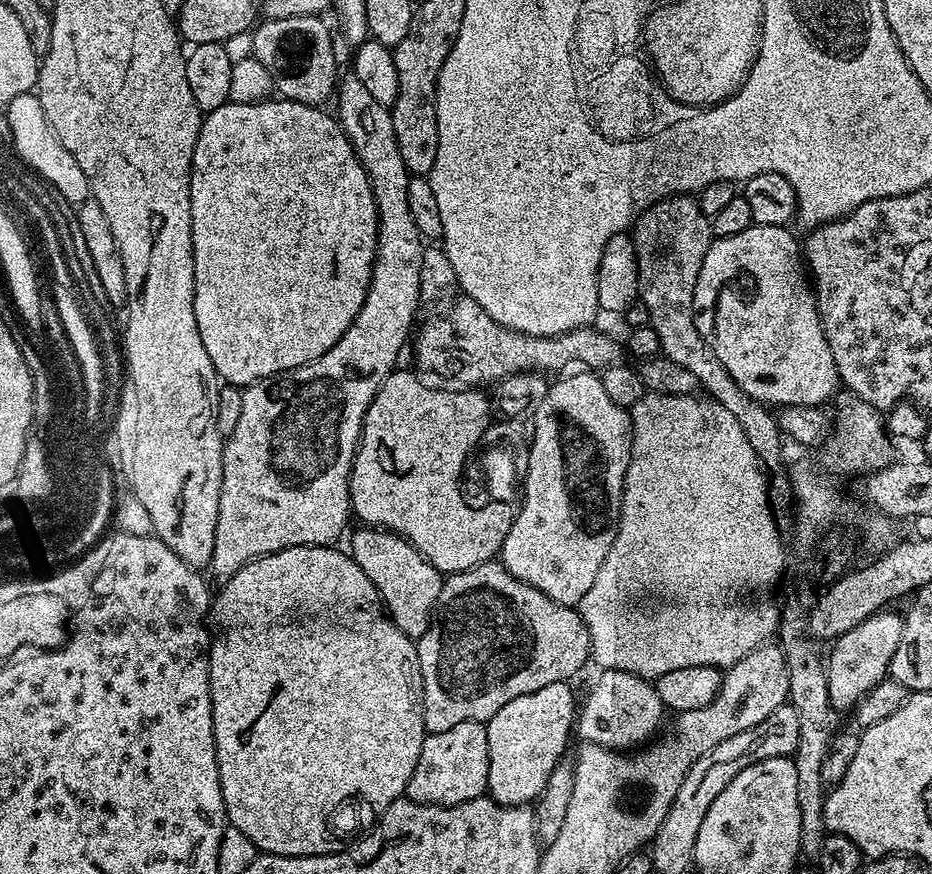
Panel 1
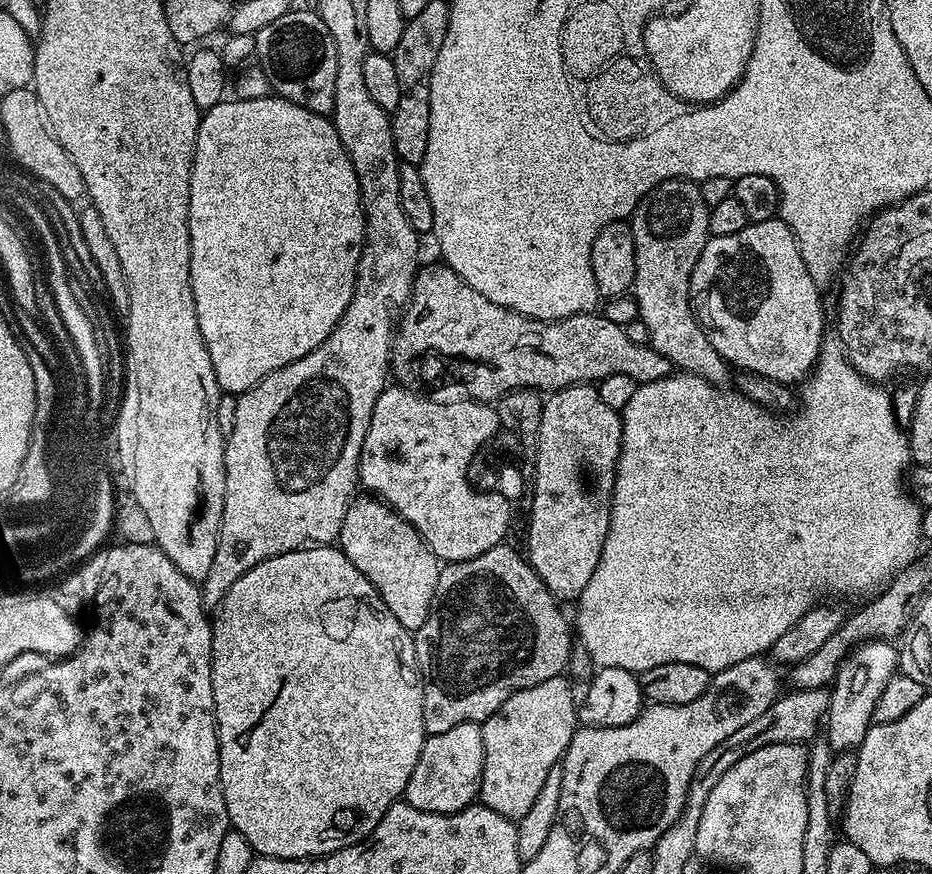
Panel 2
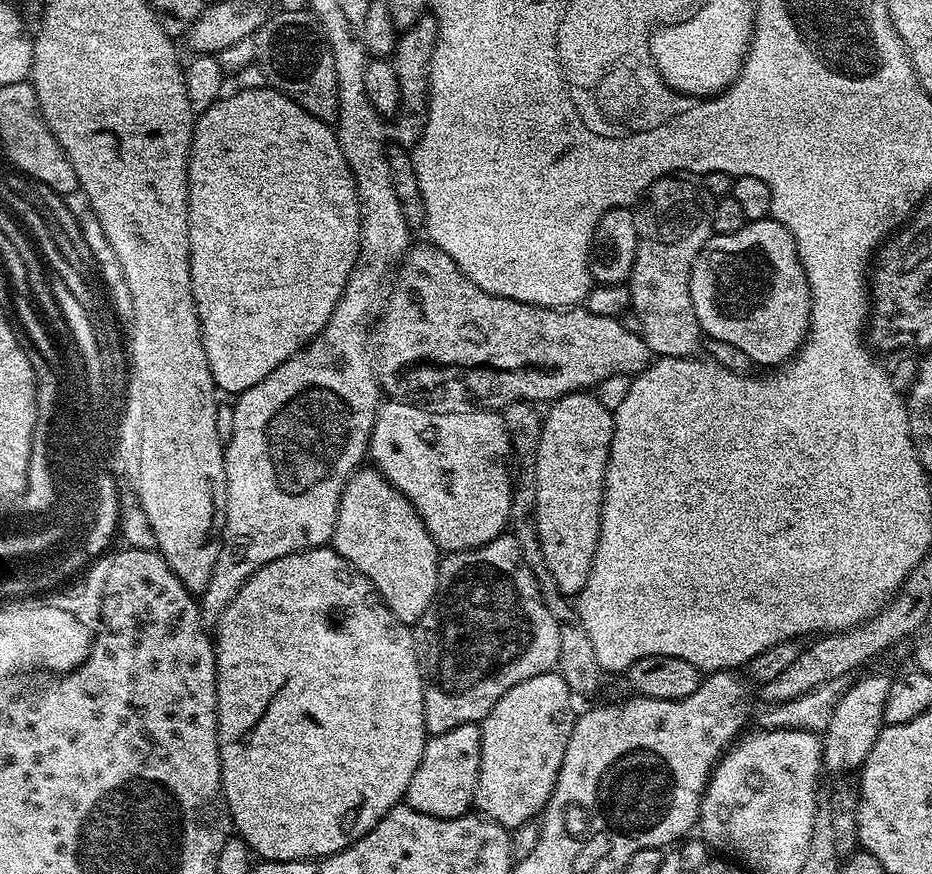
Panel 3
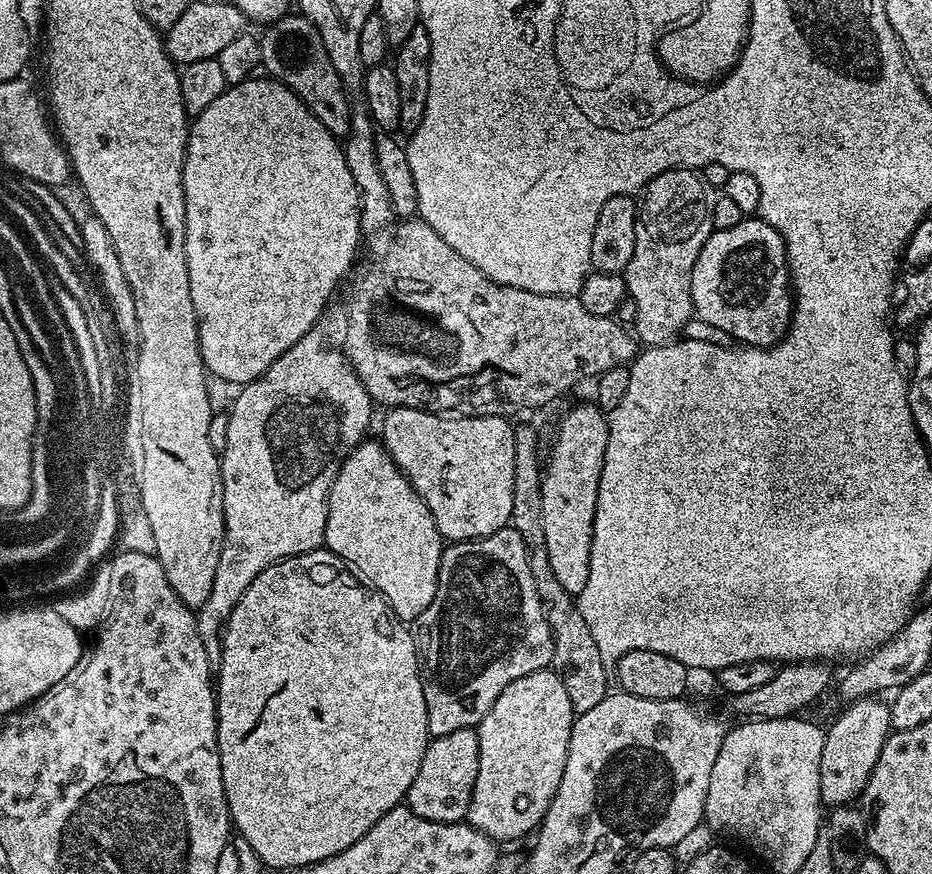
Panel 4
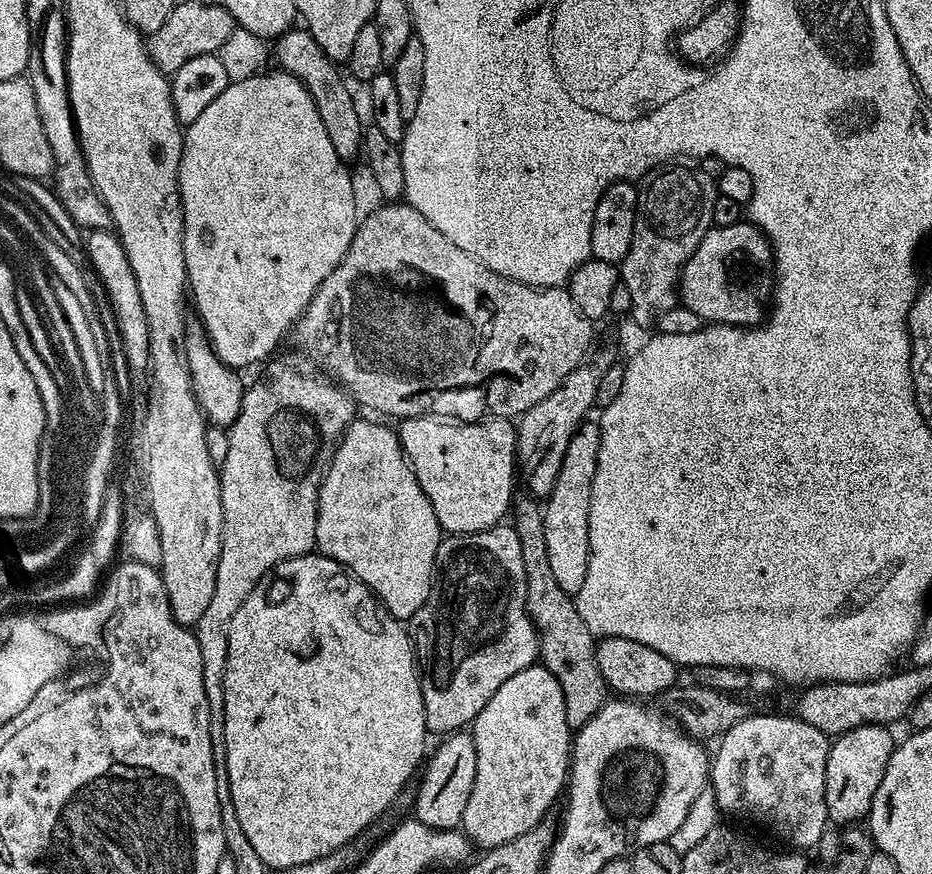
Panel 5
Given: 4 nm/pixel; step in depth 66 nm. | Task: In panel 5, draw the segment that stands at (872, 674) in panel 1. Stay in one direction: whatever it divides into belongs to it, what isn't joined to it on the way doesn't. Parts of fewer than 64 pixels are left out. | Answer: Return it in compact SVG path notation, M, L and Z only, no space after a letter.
M867 724L844 732L831 741L824 773L828 818L833 825L852 826L867 817L878 782L882 782L882 774L886 774L886 762L890 762L894 747L892 731L891 727L882 724Z

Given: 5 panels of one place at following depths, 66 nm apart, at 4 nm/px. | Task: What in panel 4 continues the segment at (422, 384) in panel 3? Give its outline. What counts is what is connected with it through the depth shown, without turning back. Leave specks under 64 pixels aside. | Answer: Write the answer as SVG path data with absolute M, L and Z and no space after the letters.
M419 218L401 219L395 226L389 227L383 234L377 235L368 252L368 261L359 265L358 271L351 277L352 285L348 292L352 295L353 304L348 308L348 333L342 336L342 351L348 357L348 362L356 372L356 377L366 386L370 398L377 405L385 404L385 409L393 408L423 408L430 412L447 413L456 410L463 398L464 392L472 392L476 388L476 380L484 389L480 392L479 411L484 414L507 417L508 412L516 412L520 407L540 408L551 400L559 398L563 392L568 392L579 380L591 381L599 378L606 370L623 368L631 365L638 355L638 344L630 335L629 329L619 320L611 316L590 314L586 306L576 296L547 296L546 294L530 294L530 290L518 290L514 286L496 284L478 266L466 262L454 246L442 242L438 234L426 221Z

